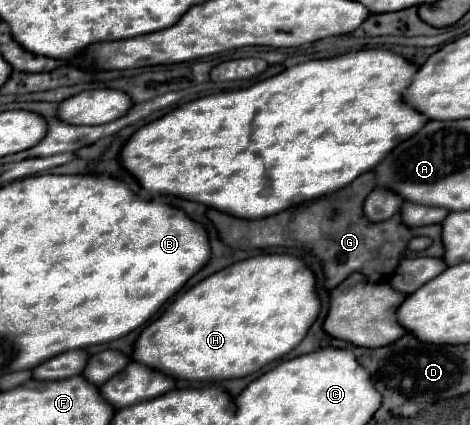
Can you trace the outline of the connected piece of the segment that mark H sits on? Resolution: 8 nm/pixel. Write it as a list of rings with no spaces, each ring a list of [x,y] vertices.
[[[286,253],[254,255],[206,277],[204,281],[182,293],[160,319],[150,323],[140,333],[134,345],[132,359],[168,373],[174,379],[216,381],[244,377],[288,355],[304,339],[320,309],[322,303],[316,291],[316,275],[308,267],[308,263]]]

